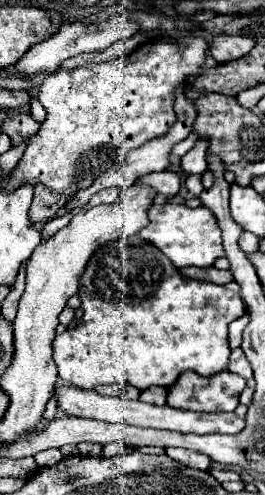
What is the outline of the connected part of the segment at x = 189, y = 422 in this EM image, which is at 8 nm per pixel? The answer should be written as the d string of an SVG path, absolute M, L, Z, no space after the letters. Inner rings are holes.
M57 388L55 400L59 408L69 416L103 420L103 422L117 422L117 424L131 424L143 428L163 428L163 430L177 430L177 432L191 432L191 434L239 434L245 428L245 420L239 418L235 412L191 412L191 410L175 410L171 406L155 406L145 404L141 400L125 400L113 396L101 396L95 390L81 390L81 388Z

